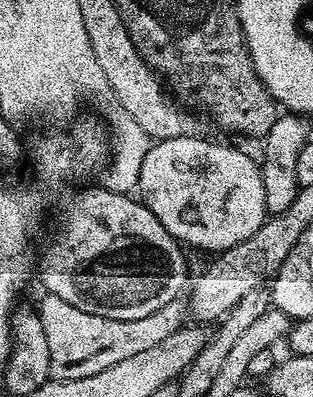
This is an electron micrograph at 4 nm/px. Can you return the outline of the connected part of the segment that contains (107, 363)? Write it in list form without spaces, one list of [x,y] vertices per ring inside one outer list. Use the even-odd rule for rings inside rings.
[[[45,293],[42,298],[39,312],[43,335],[47,335],[47,351],[51,355],[49,375],[55,381],[99,375],[99,371],[107,371],[107,367],[115,367],[115,363],[123,363],[123,359],[131,359],[131,355],[139,355],[139,351],[148,351],[155,343],[163,343],[167,335],[179,328],[173,307],[160,309],[143,319],[116,321],[79,311],[79,307],[71,307],[71,303],[63,303],[63,299],[50,293]]]

